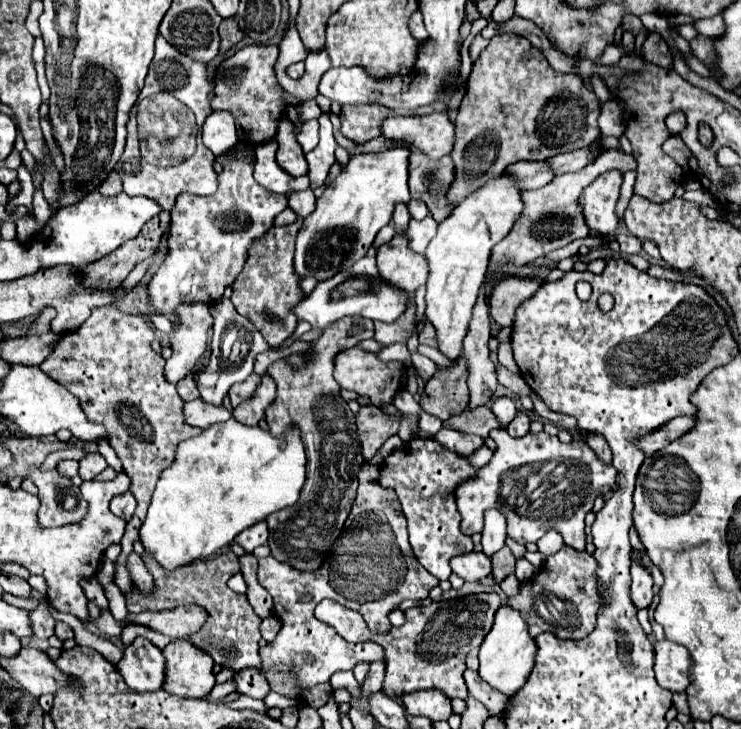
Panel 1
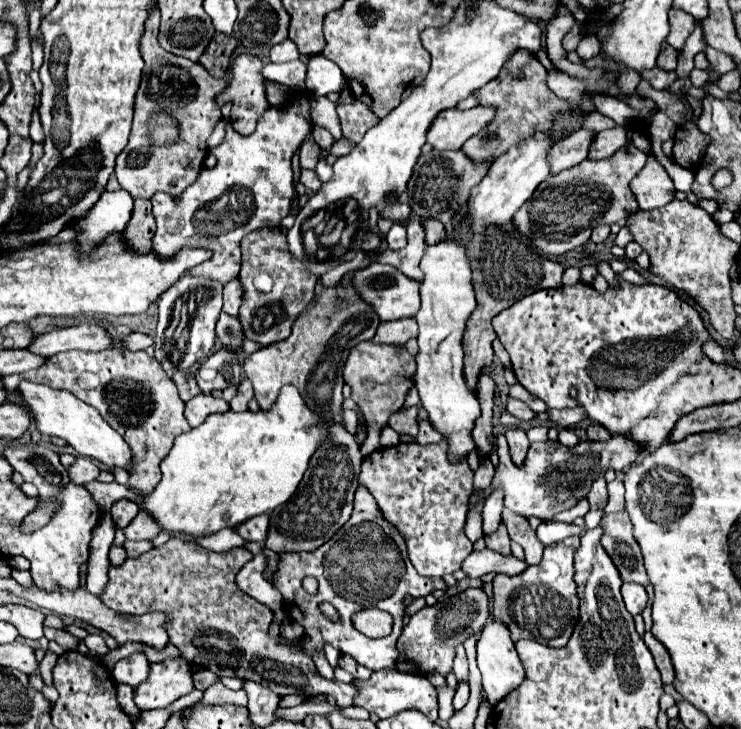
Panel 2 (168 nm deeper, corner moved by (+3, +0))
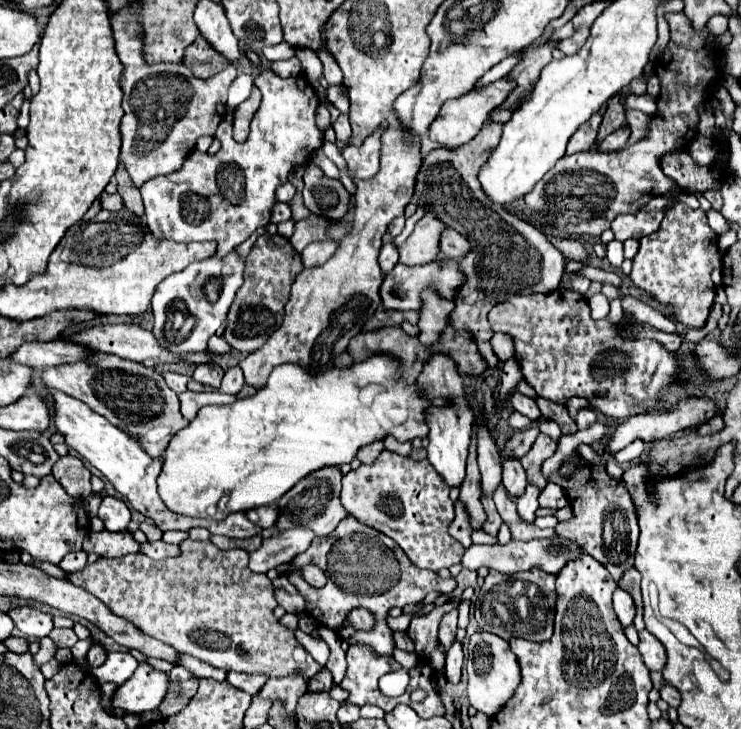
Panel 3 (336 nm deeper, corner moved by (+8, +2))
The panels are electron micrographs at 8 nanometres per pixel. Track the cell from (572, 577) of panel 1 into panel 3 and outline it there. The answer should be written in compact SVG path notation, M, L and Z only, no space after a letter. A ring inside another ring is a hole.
M530 568L518 574L502 574L490 570L480 596L476 600L474 616L480 630L492 632L502 640L512 636L522 636L534 642L546 642L554 634L554 616L556 616L556 576L538 568Z

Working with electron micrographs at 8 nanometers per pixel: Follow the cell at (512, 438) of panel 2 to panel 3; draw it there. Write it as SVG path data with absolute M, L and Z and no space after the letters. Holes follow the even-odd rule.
M510 456L510 458L506 458L506 460L502 462L502 468L504 468L504 472L502 472L502 484L504 484L506 492L508 492L512 498L522 496L522 492L524 492L528 480L526 480L526 472L522 470L520 460Z

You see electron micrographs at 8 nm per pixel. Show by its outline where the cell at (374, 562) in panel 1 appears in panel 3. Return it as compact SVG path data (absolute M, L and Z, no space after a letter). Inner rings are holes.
M346 516L338 528L330 534L330 536L316 536L310 544L310 548L302 554L298 554L292 562L290 562L292 570L288 572L288 580L298 588L298 592L304 596L306 600L306 614L312 616L320 626L326 626L338 634L348 634L342 626L344 616L354 608L354 606L368 606L368 610L376 616L376 626L372 630L372 634L348 634L346 642L350 646L354 644L364 644L370 646L374 650L376 656L392 656L396 644L394 644L394 636L392 630L386 622L388 618L388 610L394 606L406 606L406 604L416 604L422 602L424 596L432 590L446 594L452 592L456 588L456 580L448 578L442 580L436 572L430 570L418 570L408 556L404 554L404 550L392 542L392 538L388 538L386 534L362 524L360 520ZM302 566L322 566L328 582L324 588L314 588L310 586L304 578L302 578Z

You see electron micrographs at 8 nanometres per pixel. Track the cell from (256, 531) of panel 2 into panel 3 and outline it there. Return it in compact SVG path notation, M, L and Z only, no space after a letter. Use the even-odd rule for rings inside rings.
M276 504L274 506L258 506L258 510L246 512L246 518L252 524L260 526L262 530L266 530L266 528L272 528L274 526L274 522L278 518L278 508L276 508Z

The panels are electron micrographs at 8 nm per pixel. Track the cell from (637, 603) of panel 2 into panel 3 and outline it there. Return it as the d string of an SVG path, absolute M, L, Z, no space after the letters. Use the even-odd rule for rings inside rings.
M618 588L618 590L614 592L614 610L616 610L618 620L622 622L622 626L632 624L632 620L634 620L634 600L632 600L632 596L630 596L626 590L622 590L622 588Z

